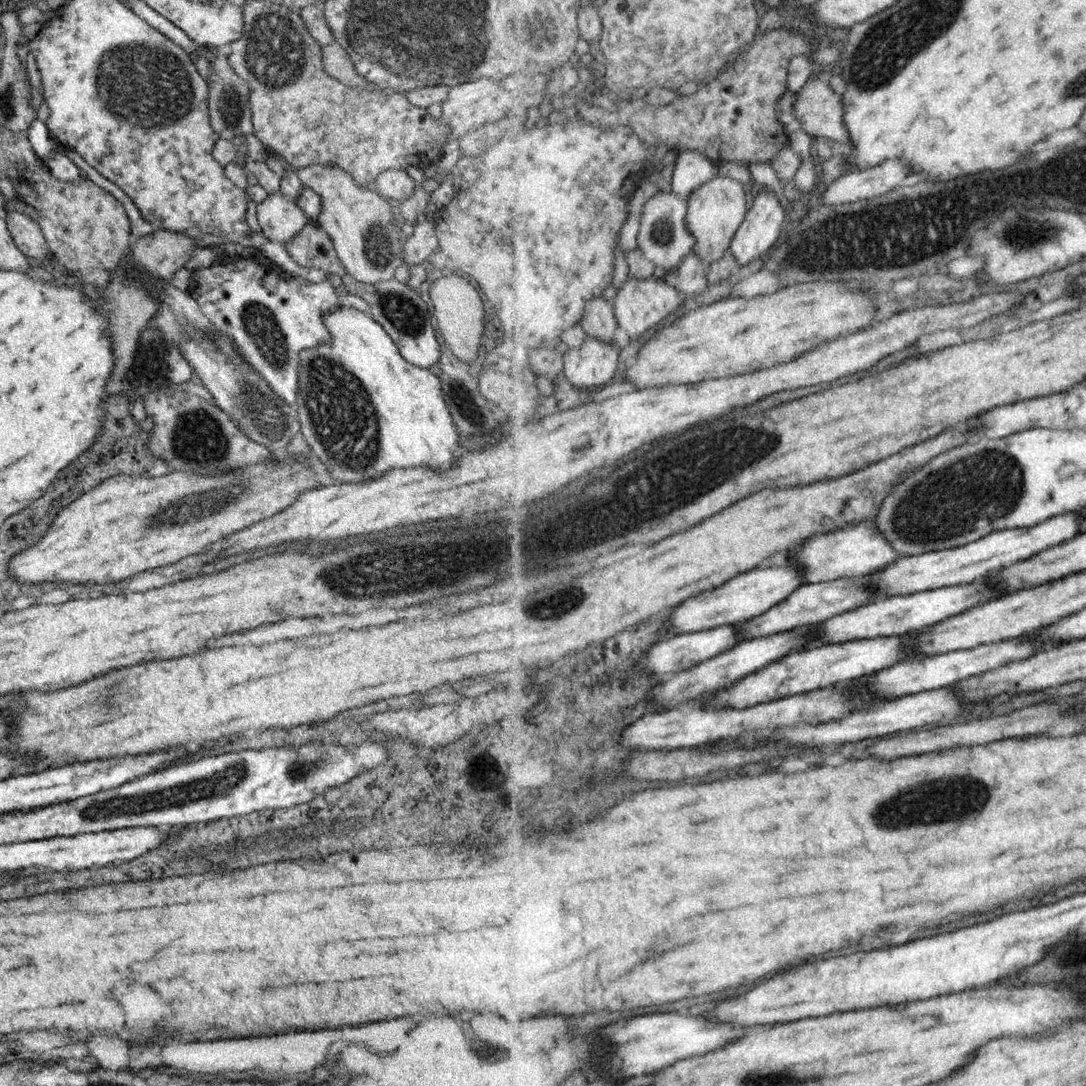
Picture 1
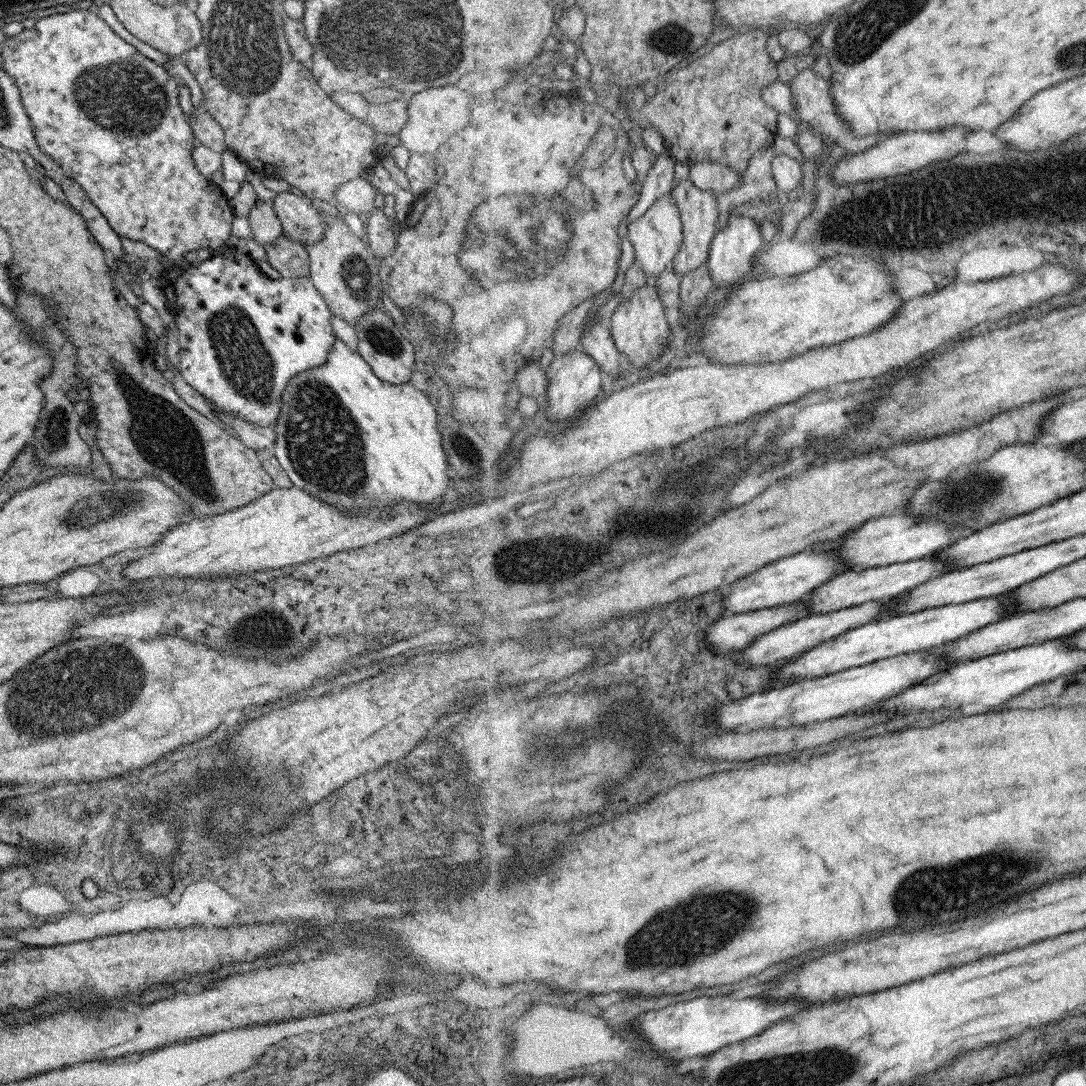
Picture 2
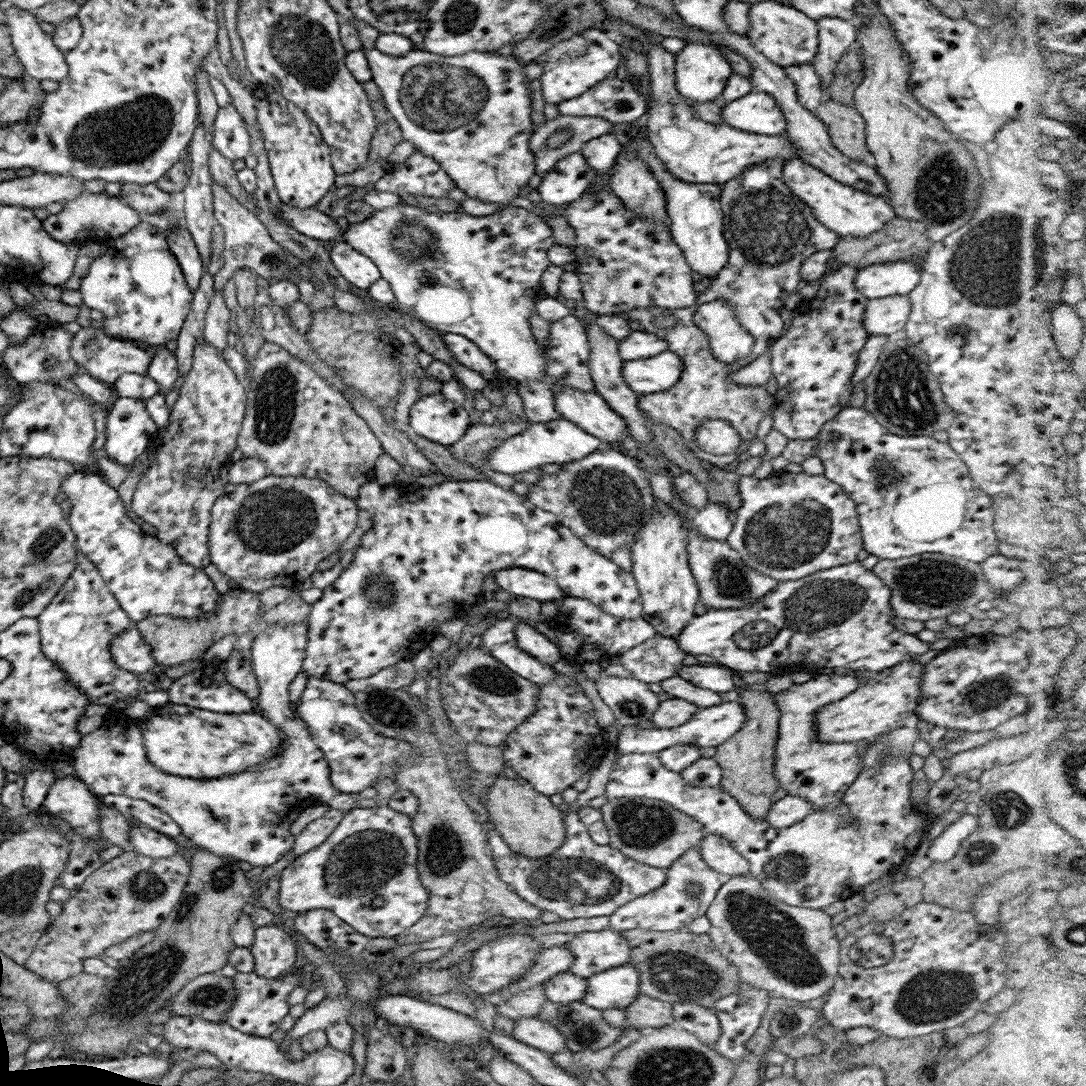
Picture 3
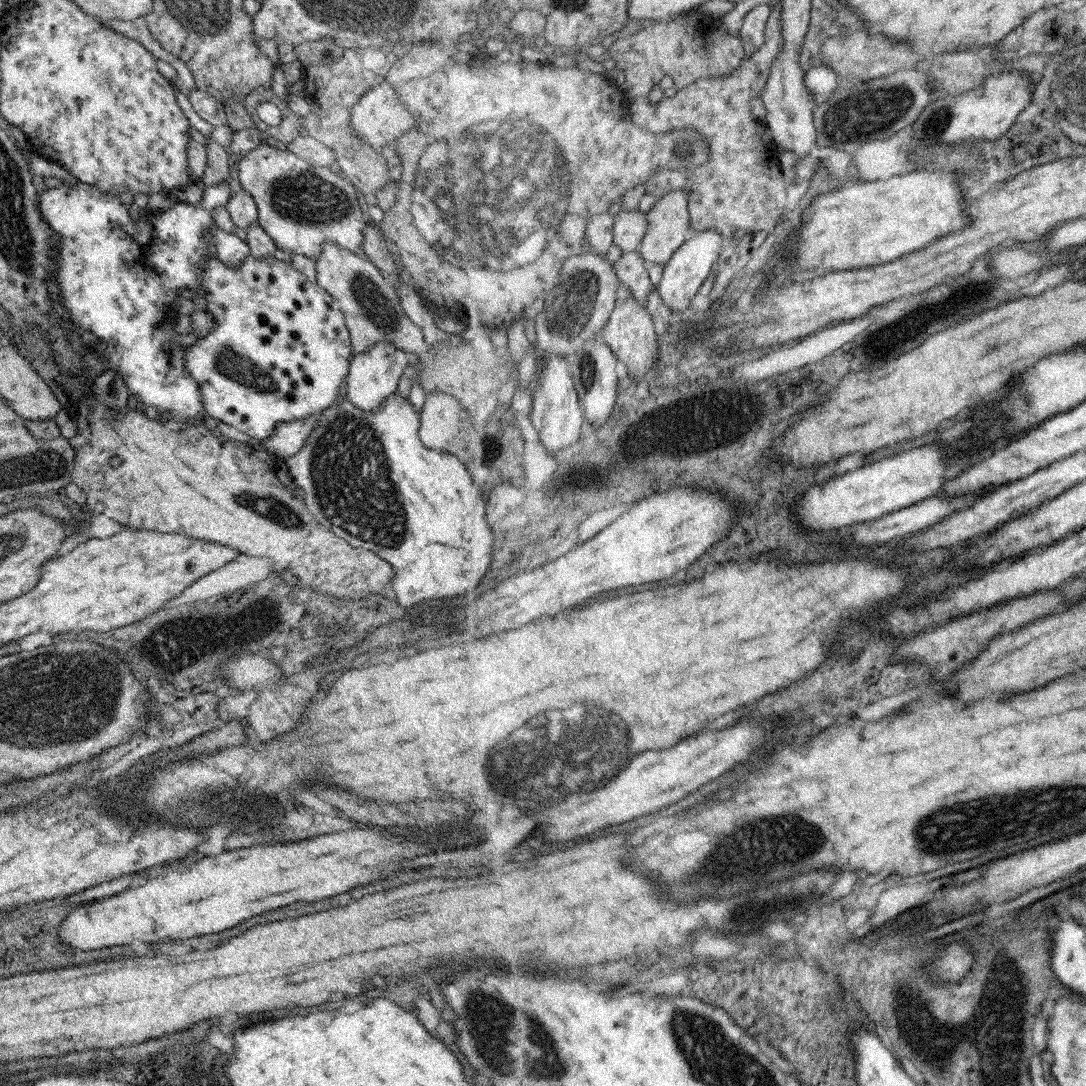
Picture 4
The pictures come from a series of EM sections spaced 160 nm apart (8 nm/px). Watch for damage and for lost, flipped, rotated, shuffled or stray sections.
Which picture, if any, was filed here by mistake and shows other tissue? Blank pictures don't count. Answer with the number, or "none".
3

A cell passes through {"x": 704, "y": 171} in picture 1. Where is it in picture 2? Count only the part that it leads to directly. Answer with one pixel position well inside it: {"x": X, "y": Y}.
{"x": 659, "y": 182}

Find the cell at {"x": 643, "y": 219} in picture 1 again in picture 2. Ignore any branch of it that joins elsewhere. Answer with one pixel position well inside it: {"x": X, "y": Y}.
{"x": 657, "y": 239}

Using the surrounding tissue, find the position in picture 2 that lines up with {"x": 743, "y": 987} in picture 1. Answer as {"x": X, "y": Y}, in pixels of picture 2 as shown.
{"x": 713, "y": 987}

